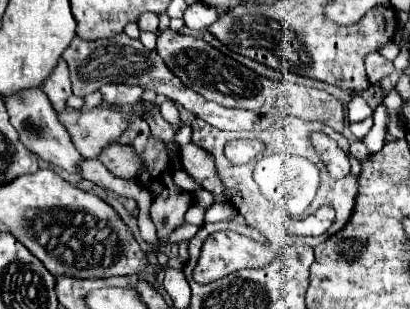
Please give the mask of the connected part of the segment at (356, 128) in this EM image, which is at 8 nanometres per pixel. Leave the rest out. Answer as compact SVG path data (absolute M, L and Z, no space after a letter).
M368 117L367 119L361 122L352 123L350 125L350 130L356 136L357 139L362 139L365 135L367 135L372 126L373 118Z

